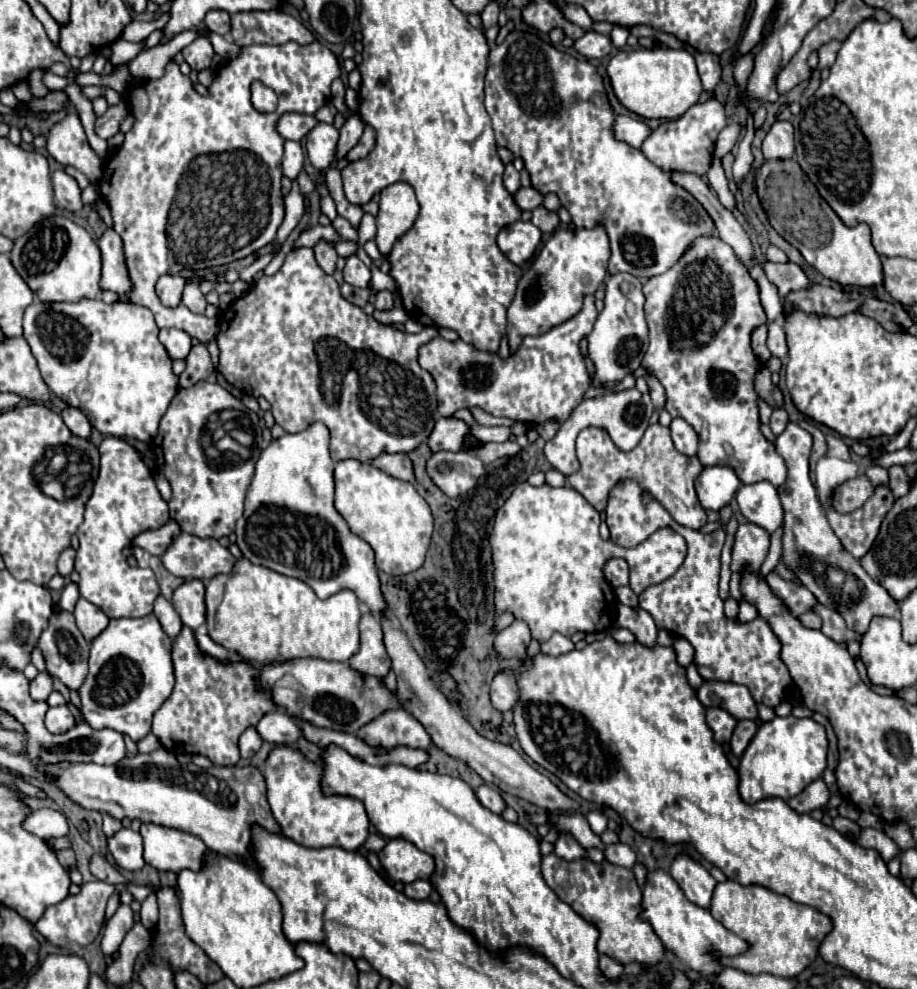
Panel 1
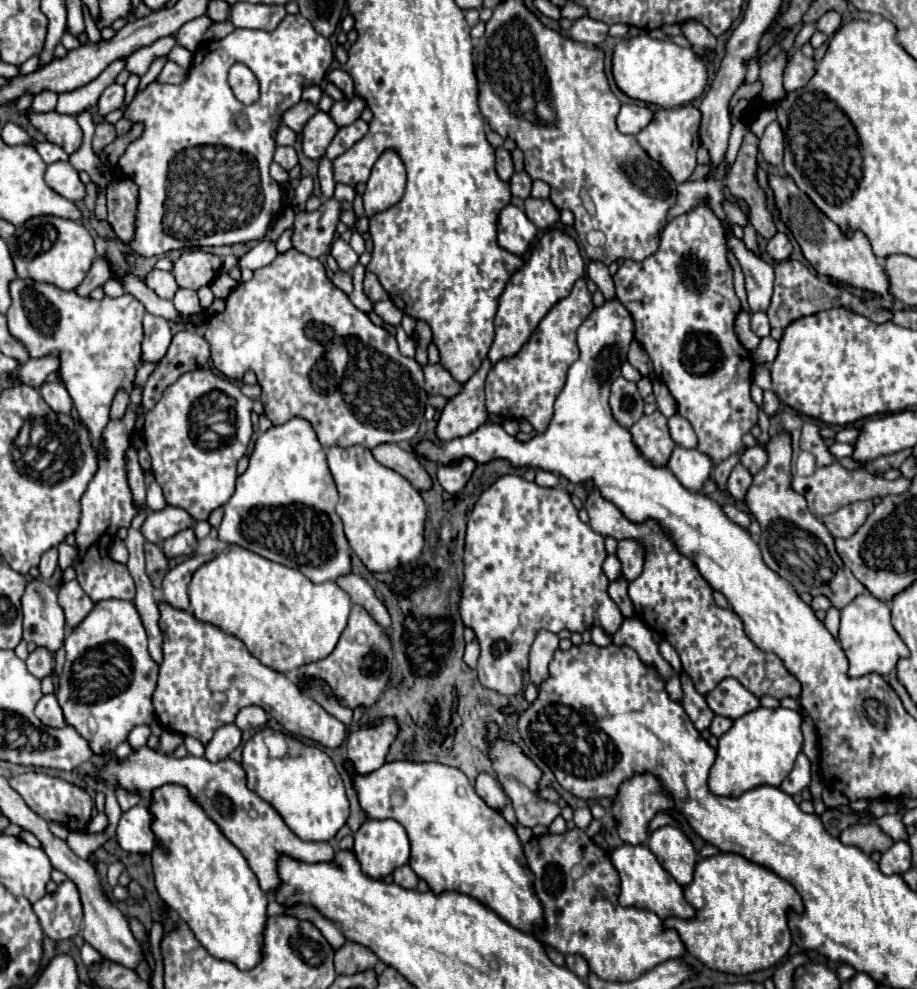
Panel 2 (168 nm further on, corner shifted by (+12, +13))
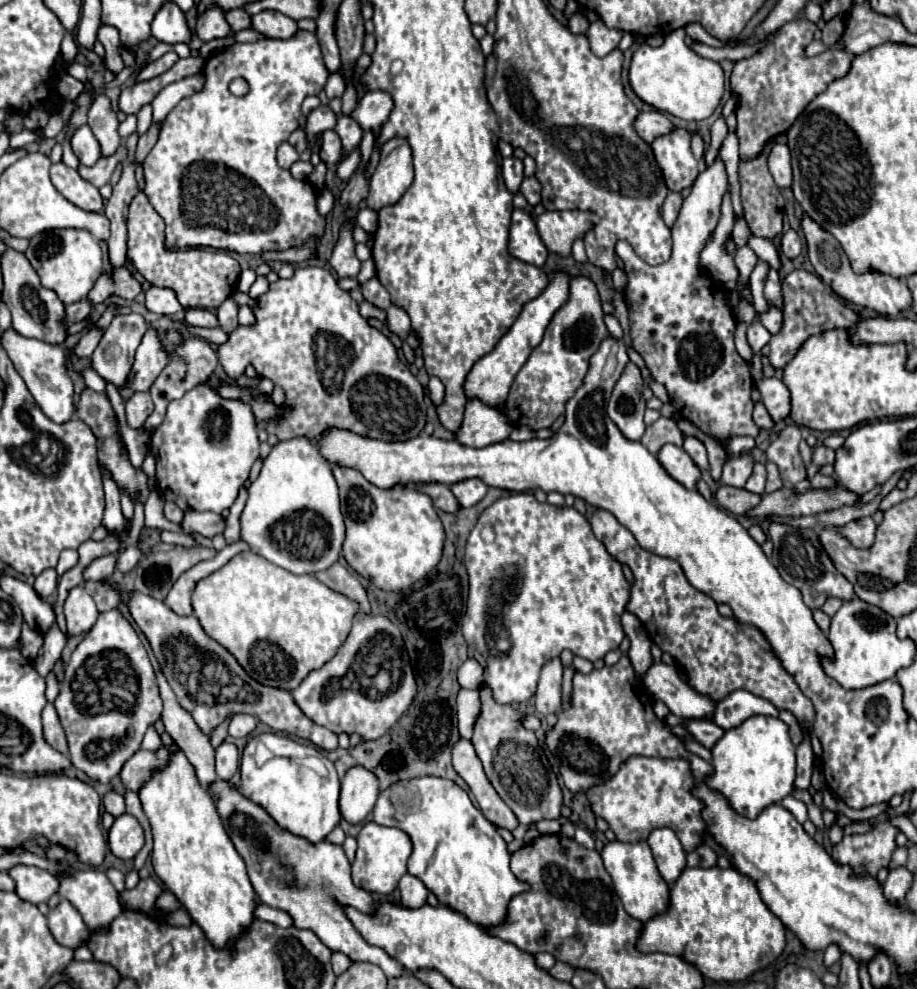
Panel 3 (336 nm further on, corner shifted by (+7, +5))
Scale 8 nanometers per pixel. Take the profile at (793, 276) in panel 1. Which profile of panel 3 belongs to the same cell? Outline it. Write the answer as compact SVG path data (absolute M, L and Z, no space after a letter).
M788 230L784 236L782 236L782 242L780 242L780 250L786 258L796 258L800 254L800 236L796 234L796 230Z

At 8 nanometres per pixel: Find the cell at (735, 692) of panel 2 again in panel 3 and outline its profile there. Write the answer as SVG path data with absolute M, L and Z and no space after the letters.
M736 690L716 704L714 724L718 724L724 730L730 730L740 726L746 718L758 714L778 718L778 708L760 696L754 696L746 690Z

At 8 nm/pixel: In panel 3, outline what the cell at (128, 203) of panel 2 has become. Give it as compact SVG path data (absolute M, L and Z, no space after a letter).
M144 192L136 194L130 204L128 258L134 264L134 268L152 286L174 290L178 302L184 308L206 308L206 310L218 308L226 298L232 296L238 276L240 276L240 264L224 250L204 250L204 248L172 250L168 248L166 236L164 236L164 220L152 208Z

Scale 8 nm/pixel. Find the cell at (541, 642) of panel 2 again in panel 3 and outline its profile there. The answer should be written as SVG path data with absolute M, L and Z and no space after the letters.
M552 660L542 668L538 690L536 690L536 710L546 716L546 714L556 714L560 712L560 700L562 700L562 664L560 660Z

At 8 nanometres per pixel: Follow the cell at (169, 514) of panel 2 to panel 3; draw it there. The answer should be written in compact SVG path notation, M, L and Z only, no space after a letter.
M186 512L182 528L186 534L198 532L206 538L212 538L212 536L224 532L226 518L222 514L214 514L214 512Z

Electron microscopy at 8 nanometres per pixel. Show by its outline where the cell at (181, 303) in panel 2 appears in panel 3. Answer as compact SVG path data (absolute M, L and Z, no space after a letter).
M202 308L186 310L186 322L190 326L198 326L198 328L216 328L216 326L220 326L216 314L210 312L210 310L202 310Z

